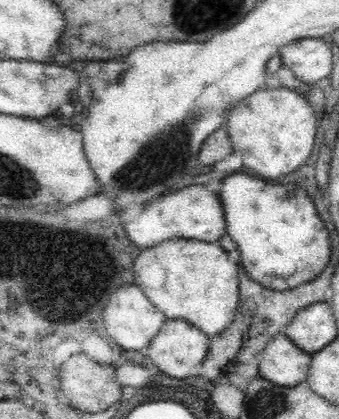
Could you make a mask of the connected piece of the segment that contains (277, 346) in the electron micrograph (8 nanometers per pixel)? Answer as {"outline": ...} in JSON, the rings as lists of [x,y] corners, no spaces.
{"outline":[[[284,333],[276,334],[261,351],[259,375],[276,385],[294,387],[307,381],[312,354],[300,349]]]}

